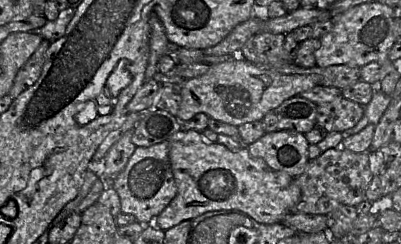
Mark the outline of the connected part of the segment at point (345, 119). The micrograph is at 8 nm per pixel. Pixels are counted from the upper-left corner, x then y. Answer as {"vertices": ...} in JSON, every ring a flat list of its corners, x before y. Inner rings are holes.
{"vertices":[[342,96,334,101,317,105,316,125,330,132,345,132,364,116,364,107]]}

